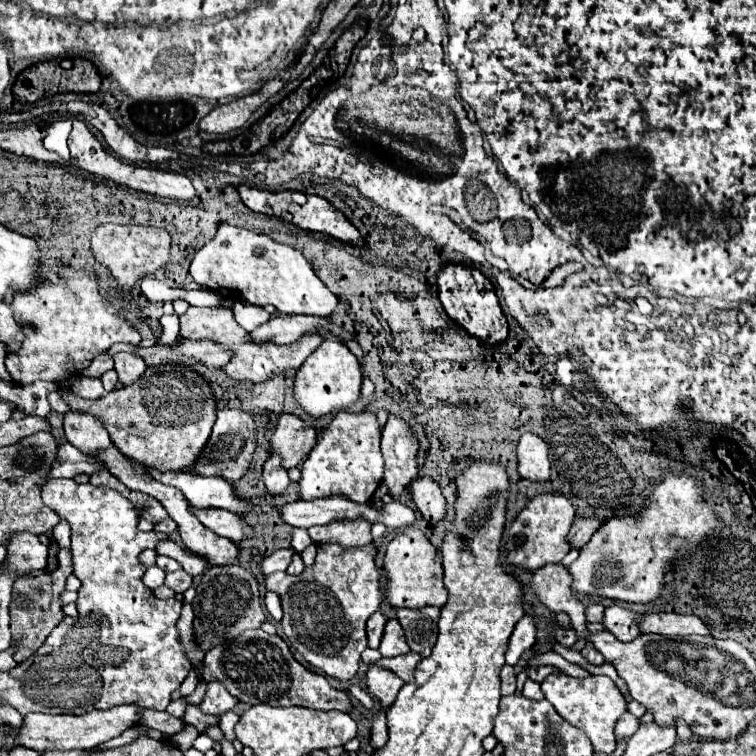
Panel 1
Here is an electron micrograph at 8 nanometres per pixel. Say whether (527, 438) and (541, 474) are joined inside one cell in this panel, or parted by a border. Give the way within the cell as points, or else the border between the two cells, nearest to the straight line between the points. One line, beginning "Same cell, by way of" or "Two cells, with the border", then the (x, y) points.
Same cell, by way of (537, 456)

